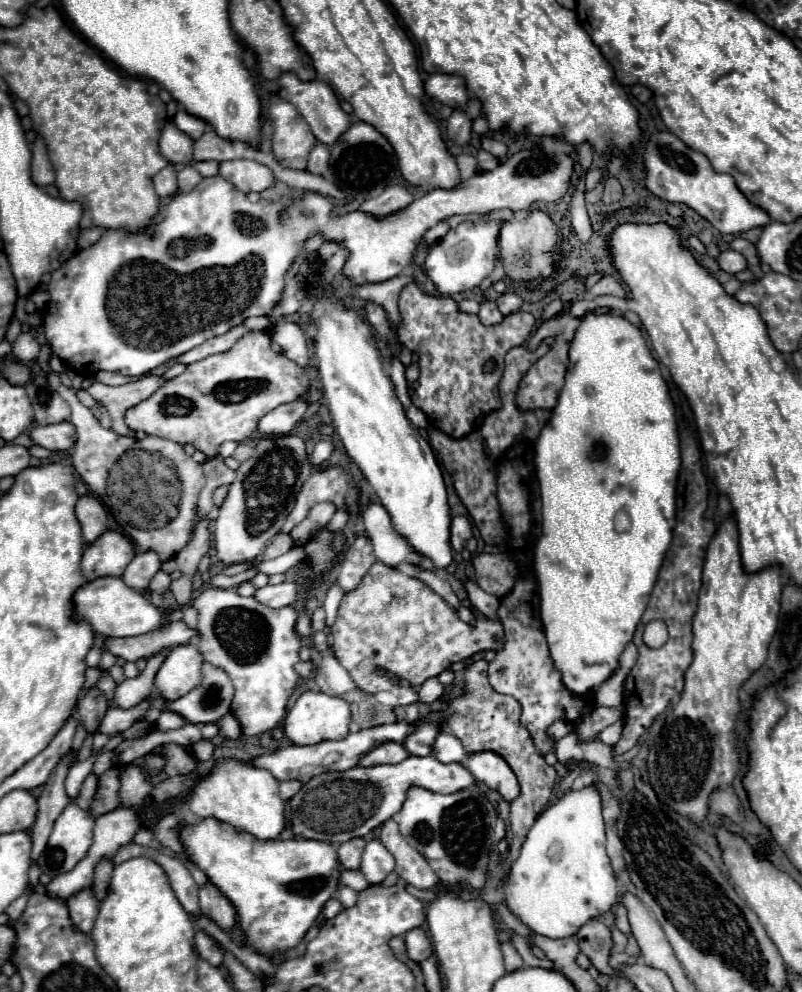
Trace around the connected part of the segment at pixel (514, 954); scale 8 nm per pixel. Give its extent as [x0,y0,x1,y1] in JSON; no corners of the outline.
[502,941,524,973]

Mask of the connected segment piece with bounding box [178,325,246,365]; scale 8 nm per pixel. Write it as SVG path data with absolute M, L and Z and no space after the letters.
M240 325L240 327L234 327L234 329L228 331L226 335L212 337L212 339L208 339L206 343L202 343L202 345L186 351L184 355L178 357L178 363L190 365L190 363L196 363L196 361L200 361L200 359L204 359L204 357L210 357L210 355L216 355L216 353L224 353L224 351L228 351L244 333L246 333L246 327L242 327L242 325Z

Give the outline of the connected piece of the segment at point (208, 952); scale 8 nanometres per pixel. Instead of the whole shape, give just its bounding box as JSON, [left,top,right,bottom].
[194,931,222,967]

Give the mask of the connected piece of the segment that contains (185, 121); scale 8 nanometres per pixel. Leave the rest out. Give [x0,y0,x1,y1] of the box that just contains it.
[174,109,206,141]

